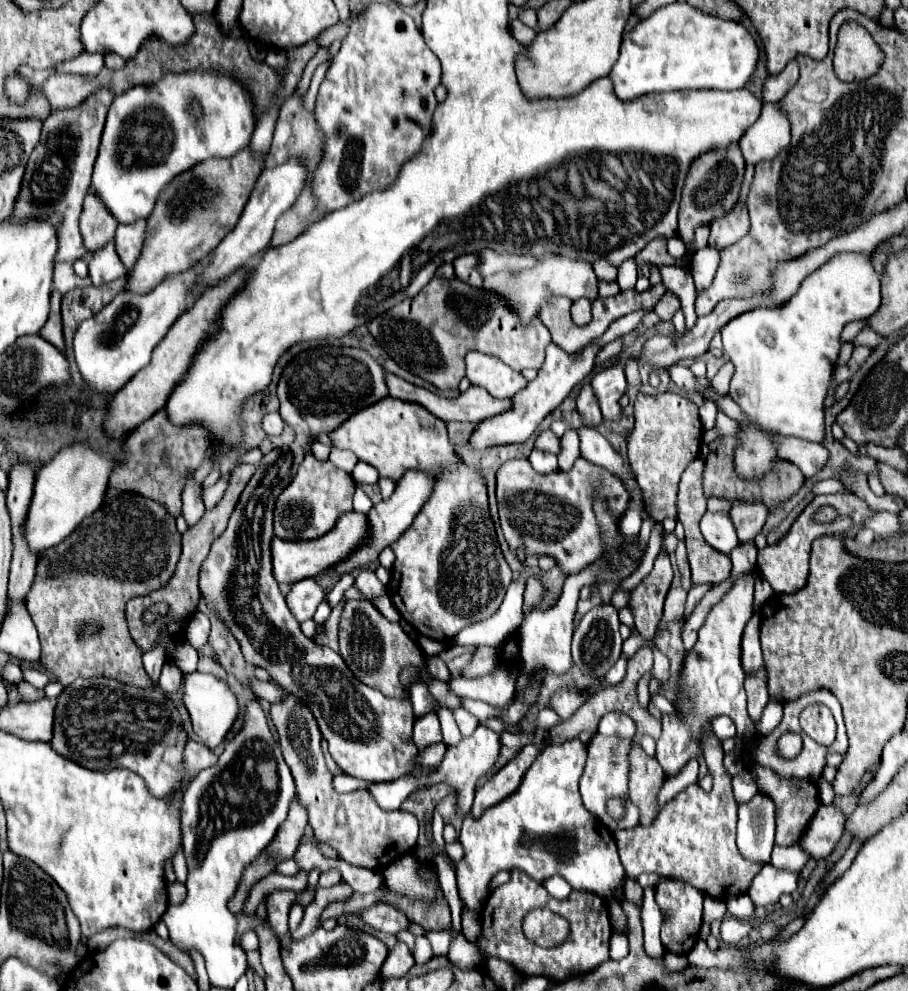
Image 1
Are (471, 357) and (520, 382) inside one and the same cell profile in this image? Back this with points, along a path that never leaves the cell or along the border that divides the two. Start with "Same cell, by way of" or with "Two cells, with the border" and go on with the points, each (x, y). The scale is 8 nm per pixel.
Same cell, by way of (513, 386)

